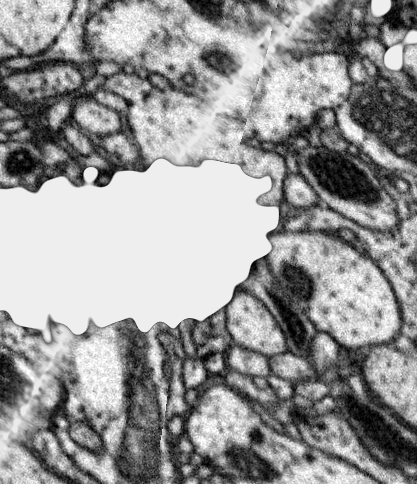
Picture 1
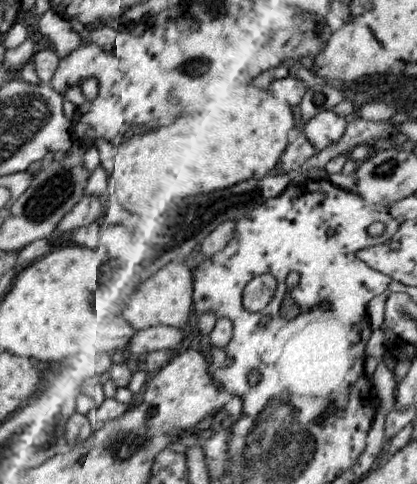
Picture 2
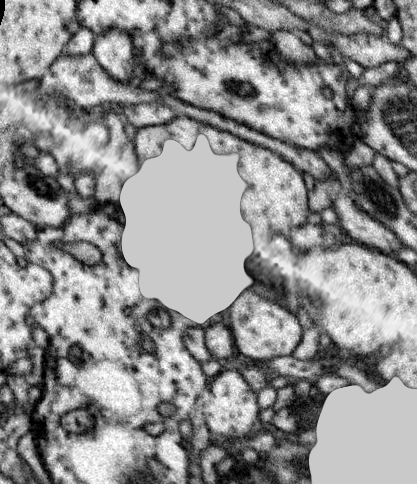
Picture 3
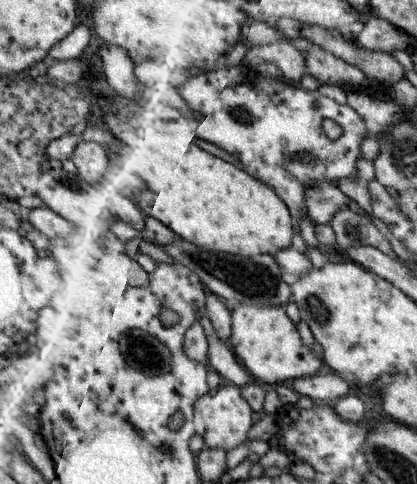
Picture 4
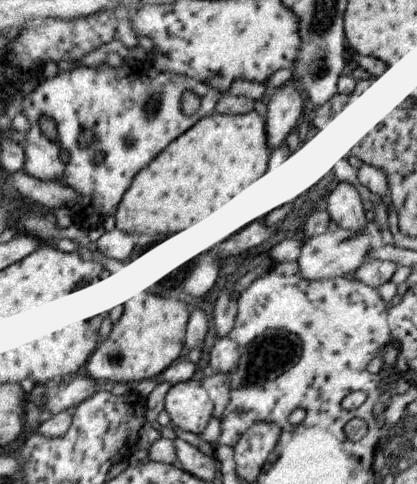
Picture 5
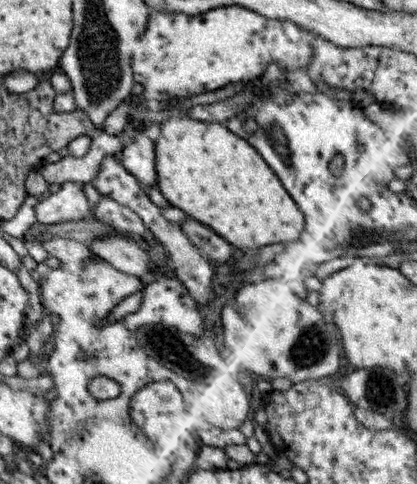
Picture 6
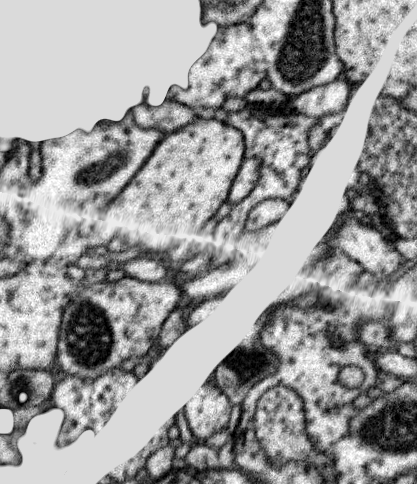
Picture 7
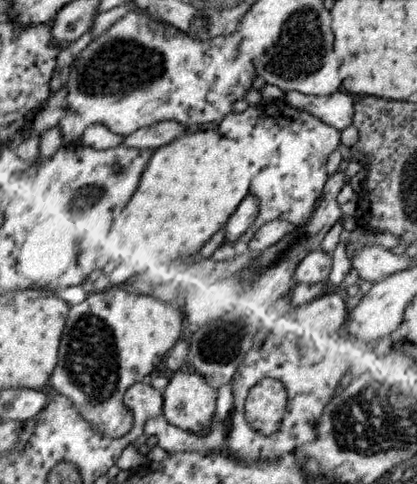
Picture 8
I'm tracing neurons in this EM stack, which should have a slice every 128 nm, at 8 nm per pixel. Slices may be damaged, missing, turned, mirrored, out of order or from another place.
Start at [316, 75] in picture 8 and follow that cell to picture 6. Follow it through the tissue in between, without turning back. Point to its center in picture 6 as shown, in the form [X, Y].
[108, 17]

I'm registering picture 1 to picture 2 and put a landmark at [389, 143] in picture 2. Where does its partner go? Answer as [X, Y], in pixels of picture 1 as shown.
[39, 137]

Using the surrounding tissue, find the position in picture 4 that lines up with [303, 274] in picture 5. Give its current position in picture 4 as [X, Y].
[124, 254]

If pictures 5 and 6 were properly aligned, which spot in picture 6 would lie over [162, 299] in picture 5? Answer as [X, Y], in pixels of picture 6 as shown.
[272, 283]

